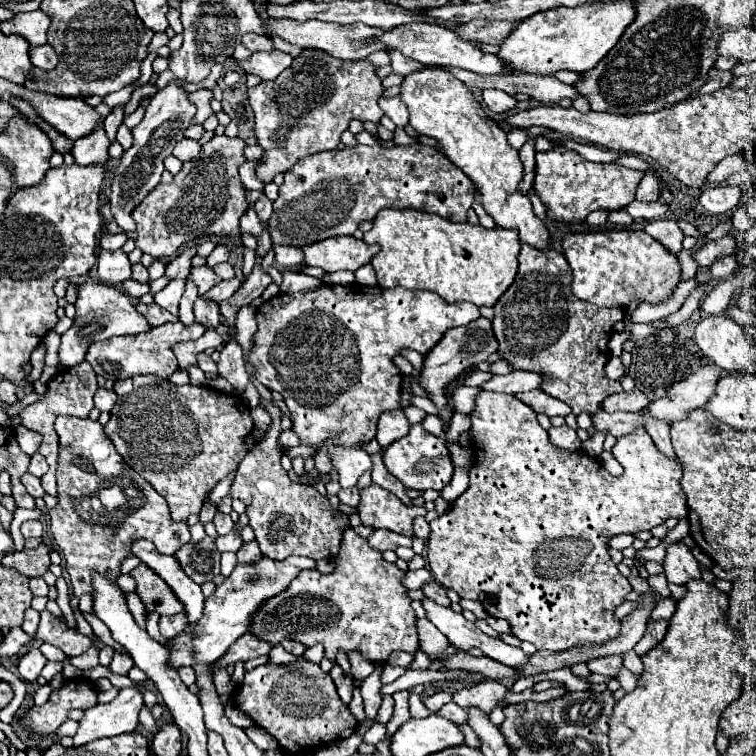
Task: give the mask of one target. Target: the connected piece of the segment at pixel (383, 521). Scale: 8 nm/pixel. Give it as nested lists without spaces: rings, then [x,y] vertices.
[[[375,483],[361,491],[357,511],[363,525],[371,529],[389,529],[405,537],[413,537],[413,519],[427,513],[423,506],[405,505],[399,497]]]

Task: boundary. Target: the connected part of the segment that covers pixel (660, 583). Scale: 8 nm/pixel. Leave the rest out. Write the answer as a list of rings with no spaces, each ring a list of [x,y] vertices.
[[[661,573],[661,575],[651,575],[649,579],[649,585],[661,595],[661,597],[667,597],[669,595],[669,587],[667,587],[667,579],[665,579],[665,575]]]

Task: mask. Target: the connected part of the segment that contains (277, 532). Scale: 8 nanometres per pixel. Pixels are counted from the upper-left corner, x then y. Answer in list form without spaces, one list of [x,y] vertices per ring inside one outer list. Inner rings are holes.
[[[261,401],[261,407],[271,415],[271,425],[267,427],[263,441],[259,441],[239,463],[229,495],[247,505],[245,513],[249,517],[249,525],[253,527],[255,539],[265,557],[279,561],[291,555],[303,555],[315,561],[335,557],[347,519],[333,517],[327,497],[323,497],[317,489],[303,487],[289,479],[287,471],[281,467],[281,451],[277,443],[281,433],[281,409],[267,401]]]

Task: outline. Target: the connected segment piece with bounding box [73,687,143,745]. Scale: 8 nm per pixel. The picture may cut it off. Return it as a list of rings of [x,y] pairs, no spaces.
[[[137,687],[121,689],[111,703],[95,705],[85,711],[85,717],[79,721],[79,731],[73,737],[75,745],[85,745],[95,739],[135,731],[139,725],[137,717],[141,709],[143,691]]]

